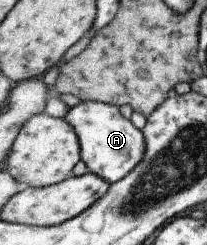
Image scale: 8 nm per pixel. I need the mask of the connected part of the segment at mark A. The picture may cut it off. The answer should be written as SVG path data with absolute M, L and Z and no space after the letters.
M86 100L80 102L63 117L79 134L81 143L81 161L84 162L90 172L103 177L106 181L114 183L126 177L143 160L147 151L147 140L143 130L135 126L131 118L126 119L116 104L107 104L106 102L95 102Z

